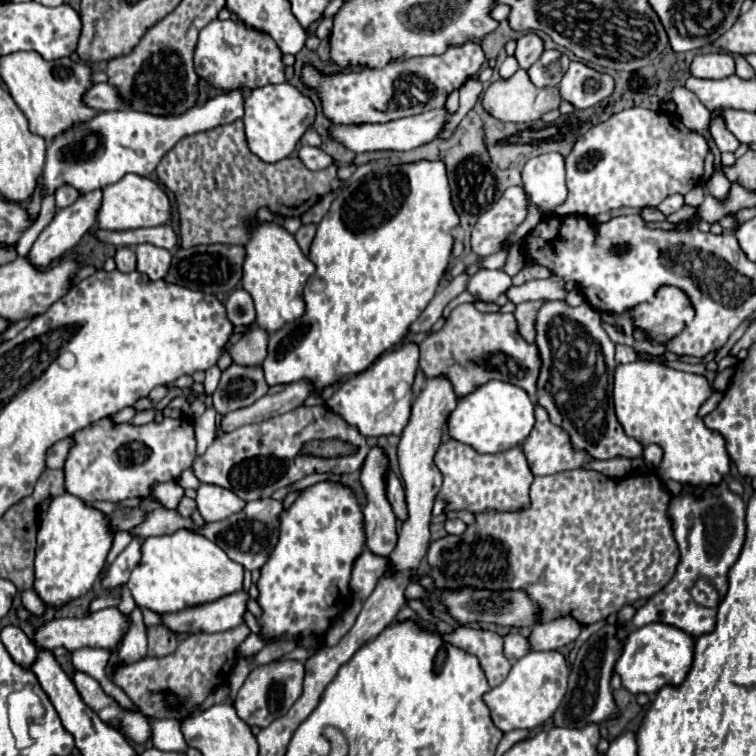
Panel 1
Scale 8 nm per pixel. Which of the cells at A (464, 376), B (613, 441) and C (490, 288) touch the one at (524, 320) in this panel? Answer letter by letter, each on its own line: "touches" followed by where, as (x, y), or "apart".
A: touches (519, 331)
B: touches (535, 322)
C: apart

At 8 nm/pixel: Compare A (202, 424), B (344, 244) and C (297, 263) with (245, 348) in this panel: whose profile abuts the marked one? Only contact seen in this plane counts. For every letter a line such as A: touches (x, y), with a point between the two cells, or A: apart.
A: apart
B: touches (266, 349)
C: touches (263, 329)

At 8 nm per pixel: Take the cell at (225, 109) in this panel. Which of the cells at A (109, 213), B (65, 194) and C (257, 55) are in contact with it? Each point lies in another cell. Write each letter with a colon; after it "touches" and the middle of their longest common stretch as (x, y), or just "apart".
A: touches (123, 177)
B: touches (71, 186)
C: touches (235, 89)

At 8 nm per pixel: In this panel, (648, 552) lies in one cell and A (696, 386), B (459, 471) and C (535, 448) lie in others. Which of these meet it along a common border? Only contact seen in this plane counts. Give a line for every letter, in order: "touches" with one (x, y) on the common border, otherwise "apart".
A: touches (659, 475)
B: touches (513, 511)
C: touches (558, 472)

